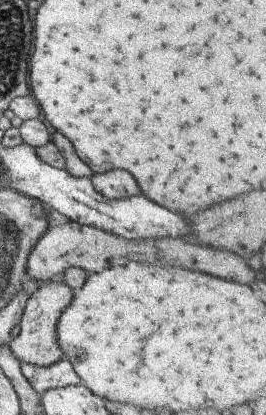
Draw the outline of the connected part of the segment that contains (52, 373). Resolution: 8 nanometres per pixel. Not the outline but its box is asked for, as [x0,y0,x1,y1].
[21,357,81,395]

